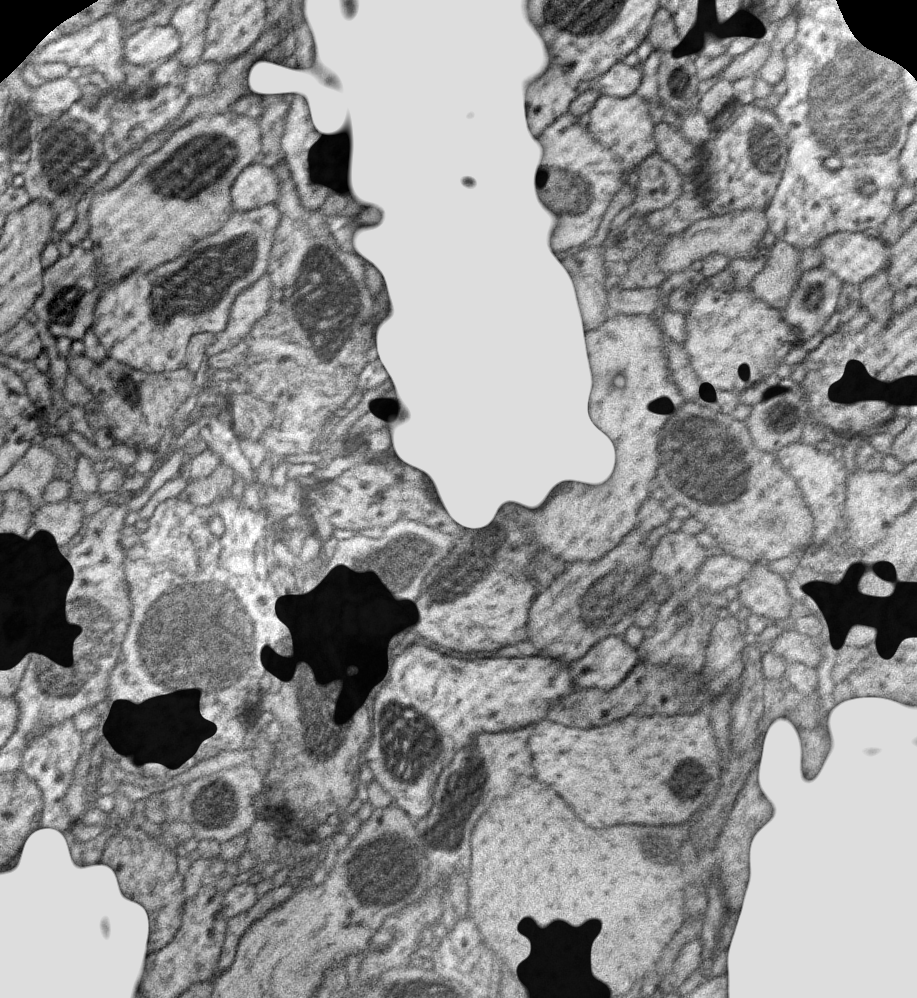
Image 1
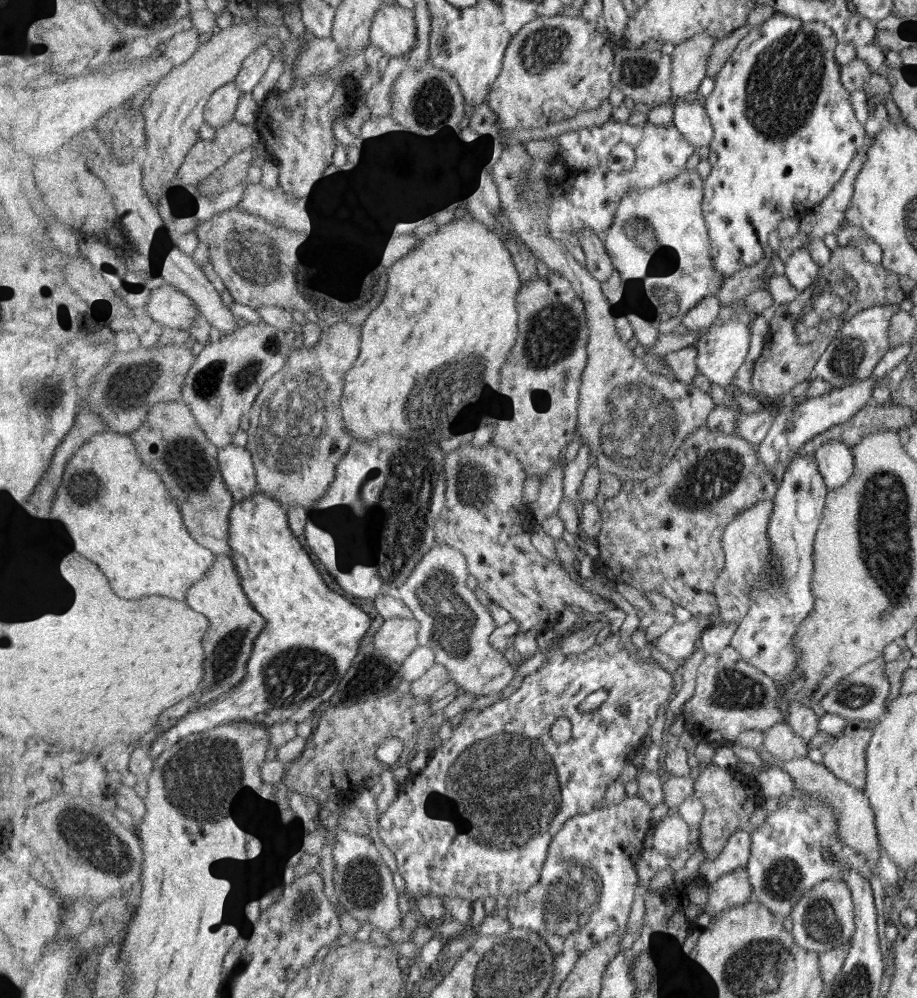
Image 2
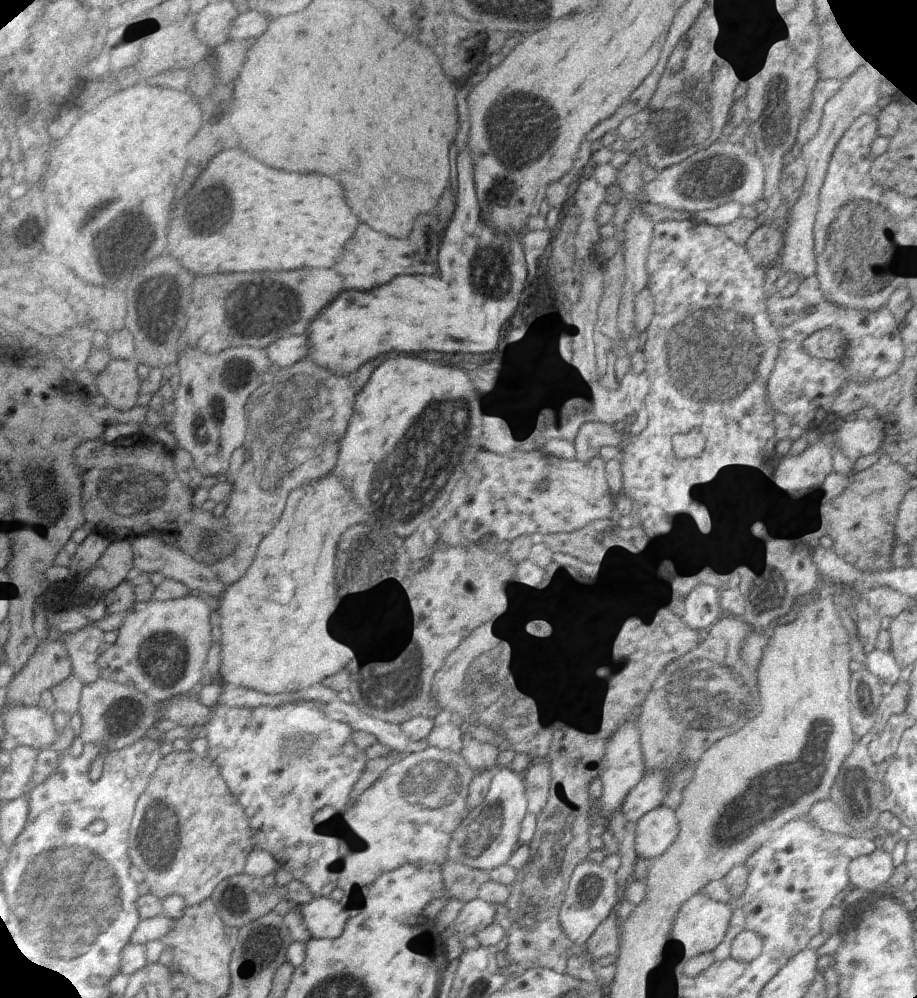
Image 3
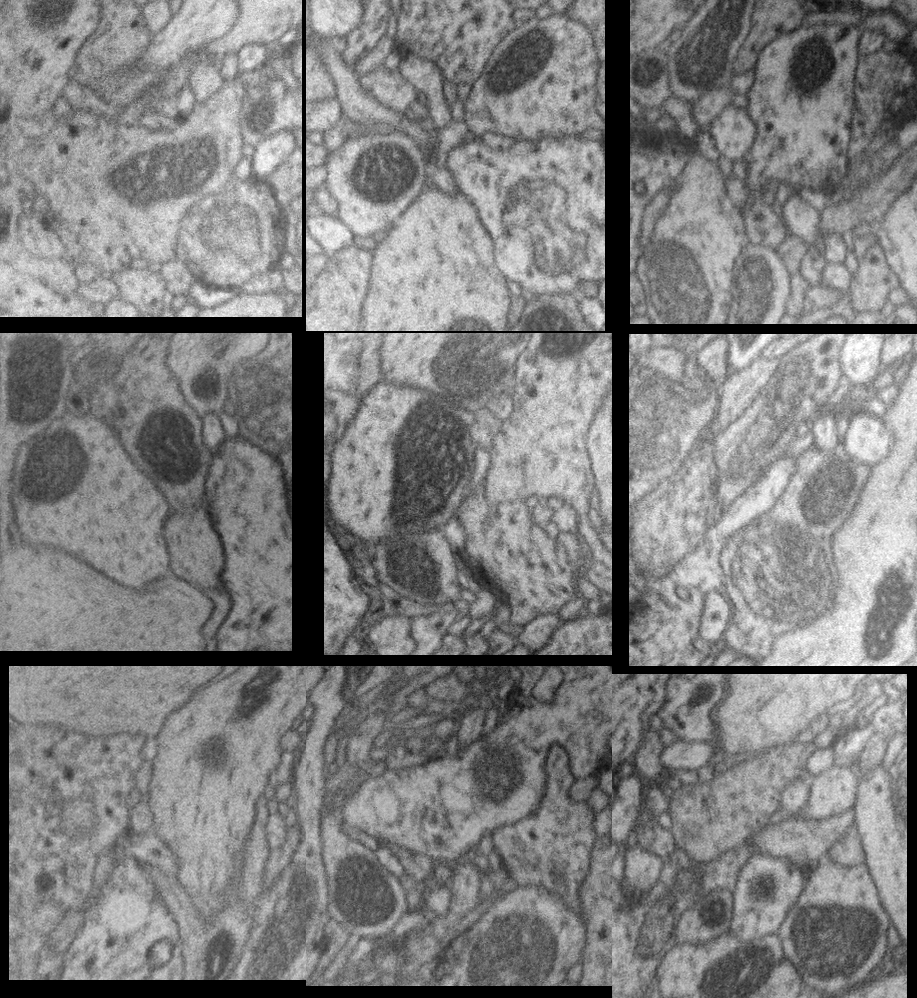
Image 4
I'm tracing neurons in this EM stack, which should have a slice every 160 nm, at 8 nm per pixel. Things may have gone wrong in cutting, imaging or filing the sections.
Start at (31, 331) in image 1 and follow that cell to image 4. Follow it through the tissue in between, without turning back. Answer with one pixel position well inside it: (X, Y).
(835, 790)

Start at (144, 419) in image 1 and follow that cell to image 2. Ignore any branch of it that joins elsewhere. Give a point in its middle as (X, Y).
(730, 696)

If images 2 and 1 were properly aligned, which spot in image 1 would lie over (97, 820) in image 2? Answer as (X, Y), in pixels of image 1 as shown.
(421, 980)

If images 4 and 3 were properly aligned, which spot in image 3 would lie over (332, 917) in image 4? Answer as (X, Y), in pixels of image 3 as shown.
(719, 133)

